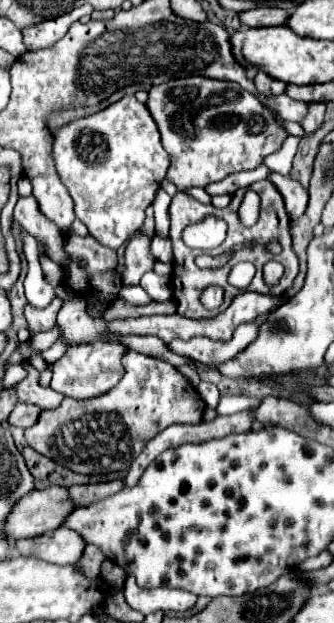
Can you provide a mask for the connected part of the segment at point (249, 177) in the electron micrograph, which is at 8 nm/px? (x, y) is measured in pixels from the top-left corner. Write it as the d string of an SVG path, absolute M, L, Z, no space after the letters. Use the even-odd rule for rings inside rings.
M261 165L255 170L233 173L219 182L207 185L205 190L212 197L220 194L232 195L238 188L246 188L256 181L267 179L271 172L265 165Z

